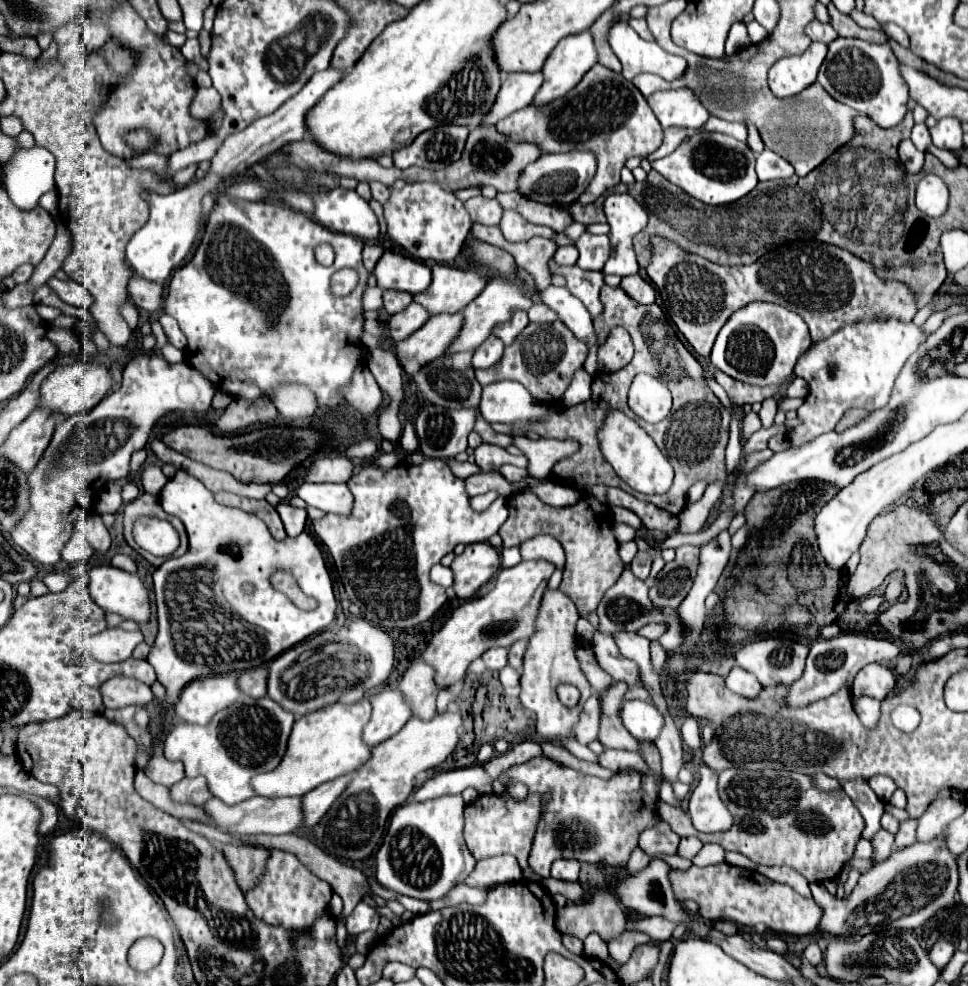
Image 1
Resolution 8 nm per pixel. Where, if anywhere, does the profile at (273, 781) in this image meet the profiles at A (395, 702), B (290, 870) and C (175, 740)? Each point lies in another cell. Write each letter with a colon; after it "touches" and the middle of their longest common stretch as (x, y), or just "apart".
A: touches (366, 722)
B: apart
C: touches (278, 764)

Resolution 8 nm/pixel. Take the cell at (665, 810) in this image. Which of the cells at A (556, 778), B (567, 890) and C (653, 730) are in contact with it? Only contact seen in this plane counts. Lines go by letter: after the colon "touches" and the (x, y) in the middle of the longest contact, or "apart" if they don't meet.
A: touches (657, 810)
B: apart
C: apart

